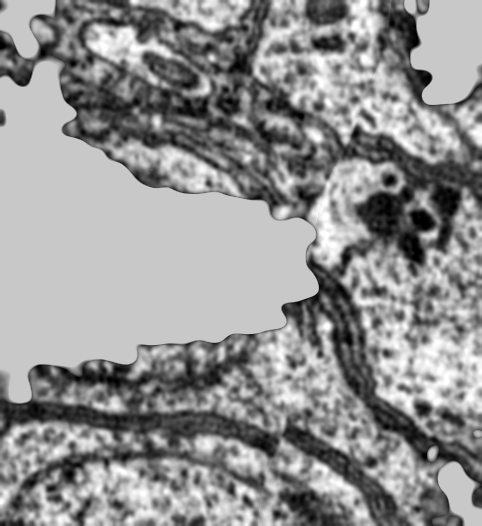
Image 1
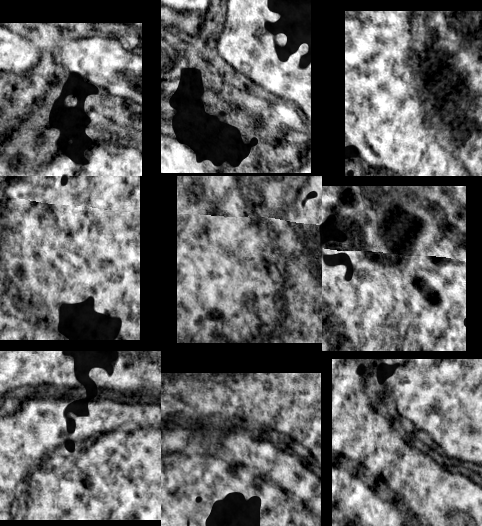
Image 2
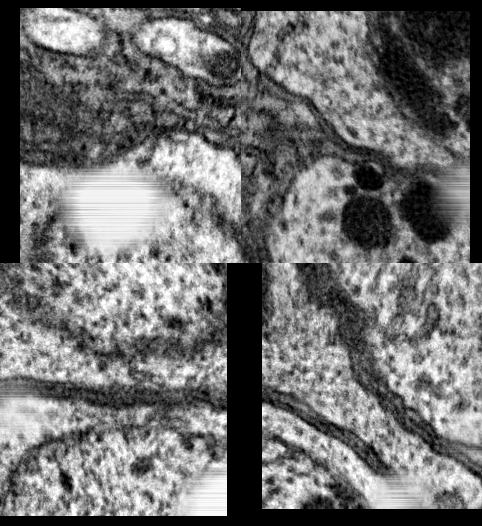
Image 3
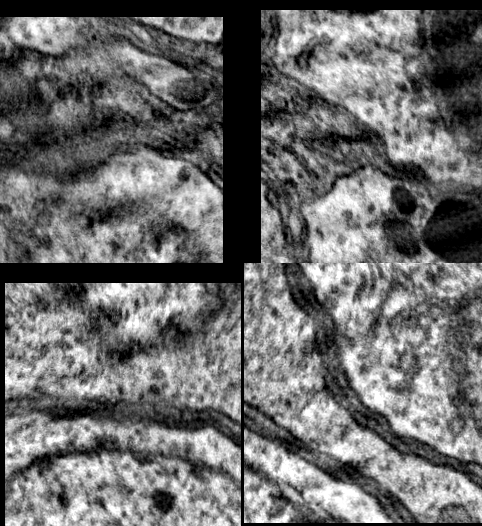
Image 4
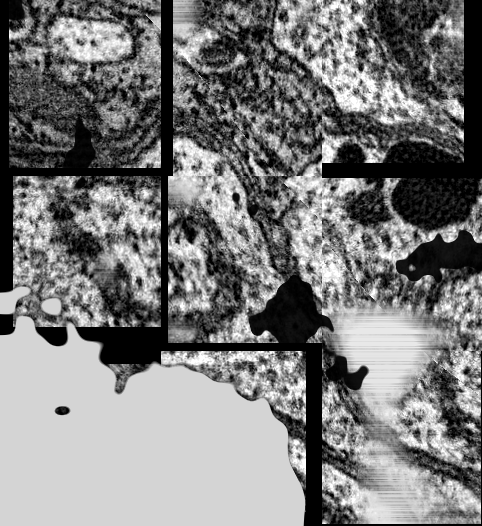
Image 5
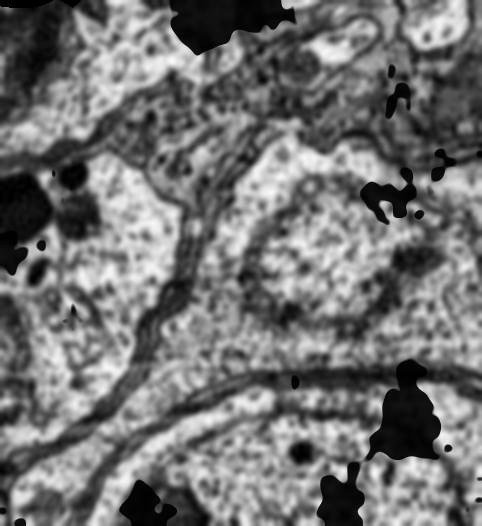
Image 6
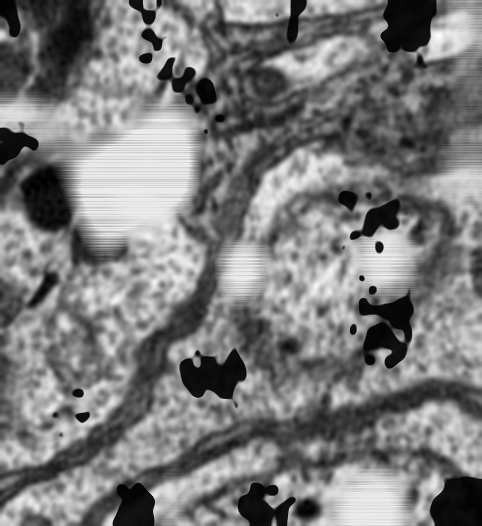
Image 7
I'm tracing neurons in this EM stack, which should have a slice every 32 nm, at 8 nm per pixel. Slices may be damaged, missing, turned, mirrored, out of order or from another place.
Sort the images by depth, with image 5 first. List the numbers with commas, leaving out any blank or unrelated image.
5, 4, 6, 7, 3, 2, 1

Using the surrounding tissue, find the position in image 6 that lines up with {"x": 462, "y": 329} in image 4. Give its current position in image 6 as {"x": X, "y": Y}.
{"x": 19, "y": 329}

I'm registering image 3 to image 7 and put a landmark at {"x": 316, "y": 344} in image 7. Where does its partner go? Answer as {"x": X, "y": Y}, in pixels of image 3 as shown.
{"x": 145, "y": 323}

